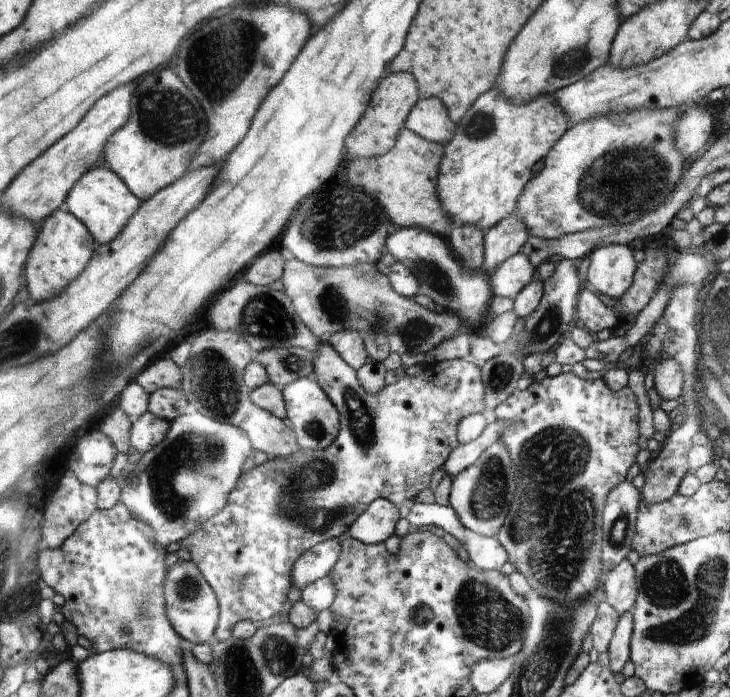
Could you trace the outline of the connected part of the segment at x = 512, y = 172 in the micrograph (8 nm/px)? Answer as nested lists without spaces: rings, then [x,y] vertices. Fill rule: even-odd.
[[[492,88],[490,92],[486,92],[486,96],[482,96],[482,100],[478,100],[478,104],[469,108],[468,114],[457,122],[456,134],[453,139],[445,145],[445,156],[441,160],[442,176],[438,180],[438,196],[442,196],[442,208],[445,209],[450,216],[452,216],[456,224],[472,224],[476,226],[478,230],[482,230],[483,233],[488,232],[490,228],[496,227],[501,220],[508,218],[517,210],[518,199],[521,198],[522,191],[525,190],[526,183],[529,182],[532,176],[532,168],[536,162],[540,159],[544,159],[546,155],[552,150],[558,142],[560,142],[562,136],[572,125],[569,113],[562,108],[561,104],[558,104],[556,93],[550,92],[549,95],[538,96],[538,100],[532,100],[530,104],[514,104],[513,101],[508,100],[498,88]]]

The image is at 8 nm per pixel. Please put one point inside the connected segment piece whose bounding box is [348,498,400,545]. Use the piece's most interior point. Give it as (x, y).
(378, 524)

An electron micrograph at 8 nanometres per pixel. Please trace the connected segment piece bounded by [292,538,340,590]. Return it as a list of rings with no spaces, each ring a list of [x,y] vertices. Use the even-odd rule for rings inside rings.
[[[340,539],[326,540],[306,551],[292,572],[294,588],[304,590],[308,584],[320,580],[333,570],[340,554]]]

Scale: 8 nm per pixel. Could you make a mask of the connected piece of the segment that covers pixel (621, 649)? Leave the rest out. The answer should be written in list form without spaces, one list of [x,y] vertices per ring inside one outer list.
[[[632,613],[620,614],[617,630],[614,631],[612,642],[609,643],[609,668],[620,673],[628,660],[631,660],[630,641],[633,632]]]

